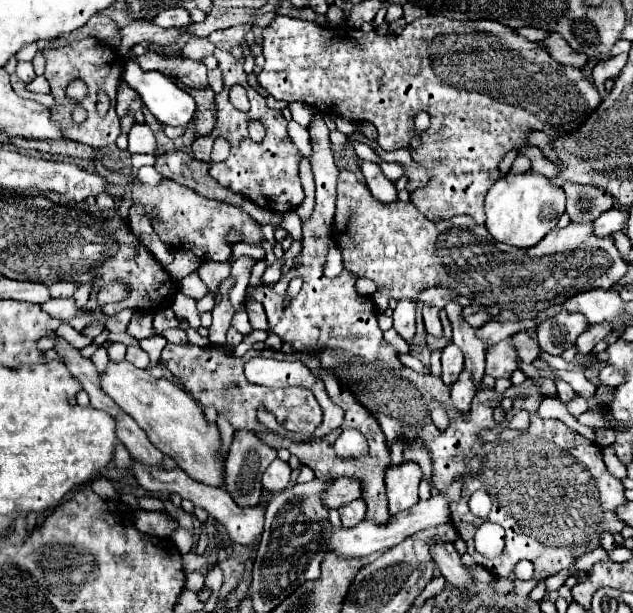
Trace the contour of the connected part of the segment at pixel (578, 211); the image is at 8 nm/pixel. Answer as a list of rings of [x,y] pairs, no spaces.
[[[565,183],[563,189],[567,195],[567,213],[571,215],[571,221],[595,221],[601,213],[613,207],[611,195],[603,189],[575,183]]]

